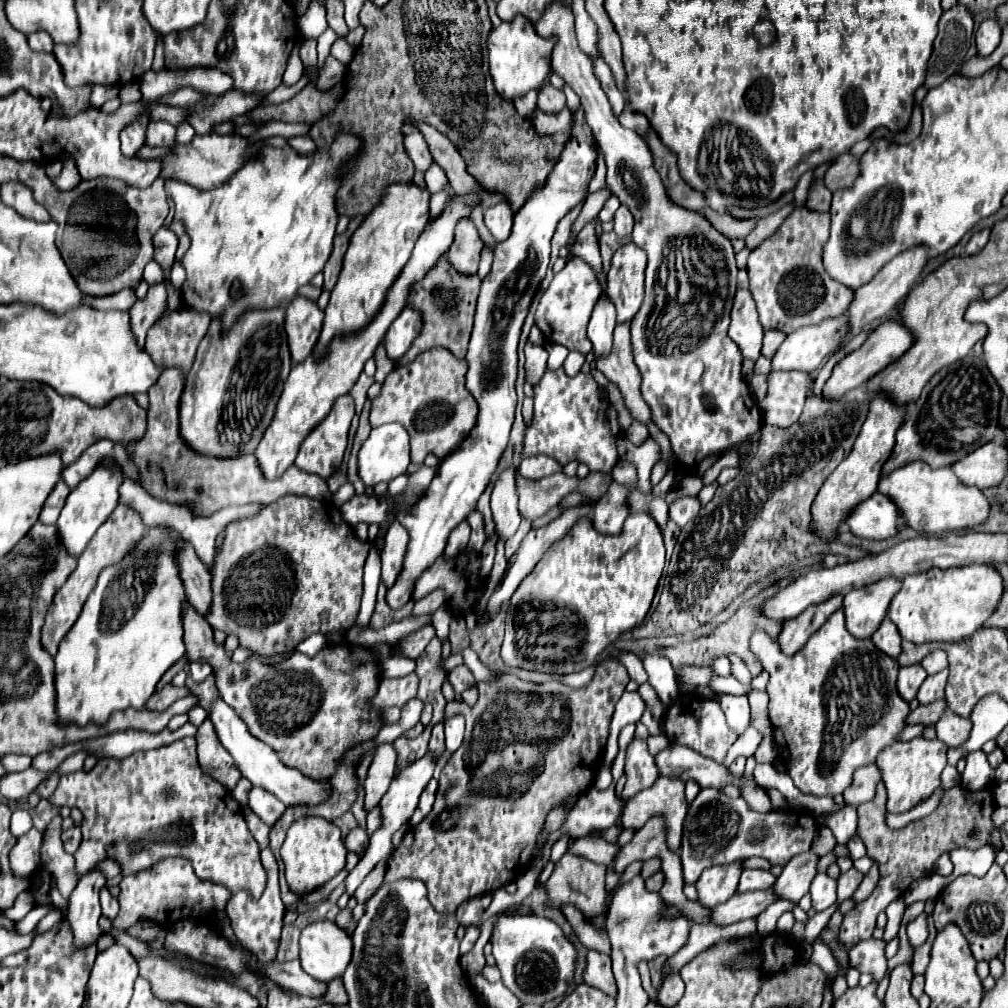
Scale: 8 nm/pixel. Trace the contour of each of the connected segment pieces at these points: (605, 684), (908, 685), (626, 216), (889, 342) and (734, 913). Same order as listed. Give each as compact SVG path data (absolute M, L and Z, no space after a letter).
M605 660L597 666L593 680L579 690L559 682L533 684L503 674L495 682L479 682L479 700L475 706L467 706L463 700L449 702L445 718L457 712L465 716L465 740L441 770L433 810L421 824L405 832L403 842L391 854L385 880L393 882L399 878L397 874L401 878L423 880L429 902L437 912L445 914L453 914L471 896L499 890L503 884L517 880L523 872L521 850L527 848L529 866L545 814L561 800L577 800L593 782L593 774L585 772L585 768L595 770L601 760L609 736L609 722L627 682L629 674L625 666L617 660Z
M921 664L903 666L903 668L899 670L899 680L897 680L897 690L899 690L899 694L901 694L907 702L911 702L911 700L917 696L917 692L919 692L919 688L921 688L921 684L923 684L925 678L927 678L927 672L921 668Z
M619 206L619 210L615 212L615 232L619 238L625 238L631 234L633 230L633 216L625 206Z
M889 320L889 322L883 322L867 340L863 346L859 346L857 350L849 352L847 356L843 356L835 368L833 368L833 374L831 378L825 382L823 386L823 398L825 400L837 400L841 398L845 392L865 384L871 376L875 376L877 372L881 372L885 366L889 366L893 360L897 360L901 356L901 352L905 352L909 346L913 344L913 336L909 334L909 330L899 322L899 320Z
M775 886L767 888L765 892L735 894L725 904L717 904L713 908L713 920L717 924L733 924L751 916L759 916L769 904L775 902L773 896L775 896Z

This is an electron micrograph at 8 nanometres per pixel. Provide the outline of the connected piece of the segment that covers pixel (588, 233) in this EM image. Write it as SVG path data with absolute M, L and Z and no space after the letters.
M587 222L585 228L577 234L573 246L571 246L571 256L577 256L585 262L591 264L603 292L605 292L605 272L603 272L603 264L601 264L601 254L599 254L599 244L597 244L597 232L595 232L595 224Z

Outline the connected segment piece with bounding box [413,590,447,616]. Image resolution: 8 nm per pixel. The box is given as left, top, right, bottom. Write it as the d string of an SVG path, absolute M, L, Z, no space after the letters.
M435 590L435 592L431 592L429 596L425 596L425 598L421 598L421 600L417 600L417 602L415 602L413 614L417 614L417 616L423 616L423 614L433 614L433 612L435 612L441 604L445 604L445 600L447 600L445 592Z

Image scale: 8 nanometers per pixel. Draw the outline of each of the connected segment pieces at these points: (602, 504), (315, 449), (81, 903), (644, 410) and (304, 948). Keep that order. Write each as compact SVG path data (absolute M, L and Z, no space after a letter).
M613 482L611 488L595 502L591 522L597 532L619 534L623 530L623 522L629 516L627 496L629 496L629 488Z
M349 394L337 398L329 416L317 428L313 428L313 432L303 440L297 460L295 460L295 466L301 468L303 472L311 472L321 478L329 478L333 472L337 472L343 462L343 454L347 450L347 434L349 434L349 426L351 426L353 416L355 416L353 398Z
M93 866L93 870L89 870L89 872L85 872L85 876L81 876L79 884L71 892L67 920L73 928L77 946L97 942L97 938L103 934L97 926L97 920L101 916L99 892L101 892L101 888L105 888L105 884L107 884L105 874L97 866Z
M629 322L615 326L615 344L613 352L607 358L597 360L597 368L619 386L625 406L633 420L641 424L651 424L653 416L649 412L649 404L645 404L645 398L641 396L641 374L637 366L633 364L631 356L631 342L629 342Z
M313 922L301 932L301 966L321 982L343 976L353 956L353 940L337 922Z

